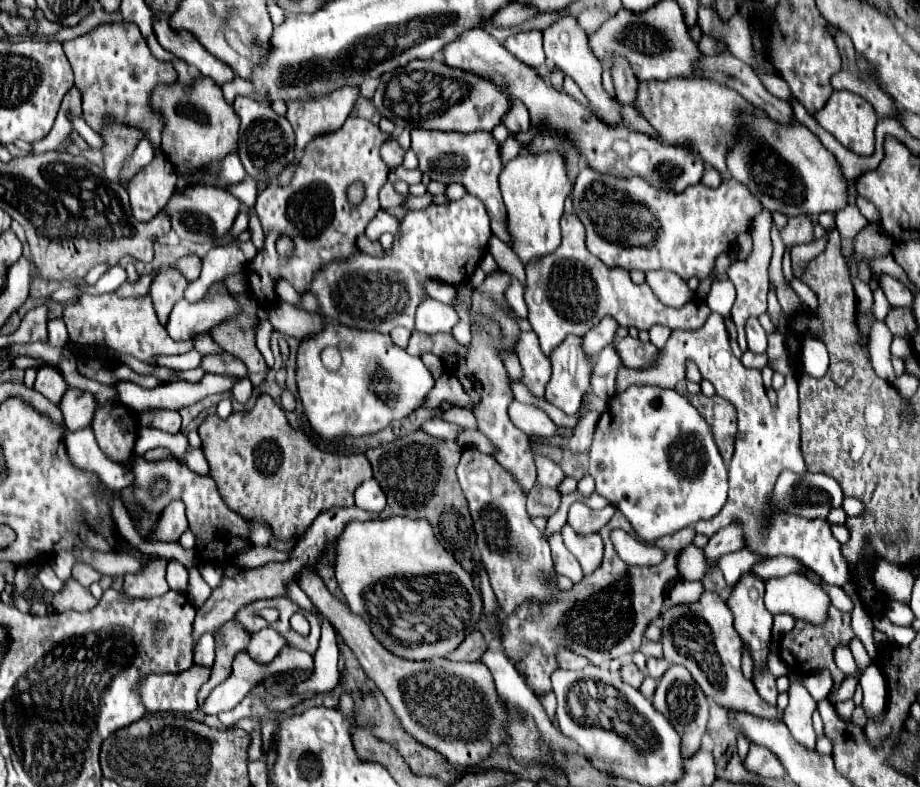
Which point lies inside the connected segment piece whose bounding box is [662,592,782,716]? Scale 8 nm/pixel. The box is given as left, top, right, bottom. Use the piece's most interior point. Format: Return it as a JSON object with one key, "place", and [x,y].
{"place":[700,636]}

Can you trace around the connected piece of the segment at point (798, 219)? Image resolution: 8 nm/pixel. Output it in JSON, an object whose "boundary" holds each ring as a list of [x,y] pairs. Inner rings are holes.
{"boundary":[[[790,216],[788,224],[780,228],[780,238],[790,247],[814,242],[813,225],[810,216]]]}

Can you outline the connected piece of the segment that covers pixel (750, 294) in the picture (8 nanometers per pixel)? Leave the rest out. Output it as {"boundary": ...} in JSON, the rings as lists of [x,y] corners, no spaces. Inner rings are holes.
{"boundary":[[[762,210],[754,222],[770,222],[768,226],[752,226],[752,240],[754,240],[754,248],[752,254],[746,260],[737,260],[728,268],[728,278],[732,280],[732,284],[736,286],[736,302],[732,308],[732,318],[736,322],[738,328],[738,344],[742,348],[742,352],[746,352],[746,336],[744,336],[744,322],[748,316],[760,316],[766,312],[768,304],[766,304],[766,294],[768,294],[768,266],[770,266],[770,256],[772,256],[772,242],[770,242],[770,230],[772,230],[772,216],[768,210]]]}

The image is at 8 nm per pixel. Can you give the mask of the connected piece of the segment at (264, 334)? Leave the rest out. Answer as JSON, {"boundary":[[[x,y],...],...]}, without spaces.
{"boundary":[[[265,320],[258,326],[256,331],[256,346],[263,355],[268,367],[274,366],[274,357],[270,349],[270,337],[273,332],[273,327],[269,320]]]}

